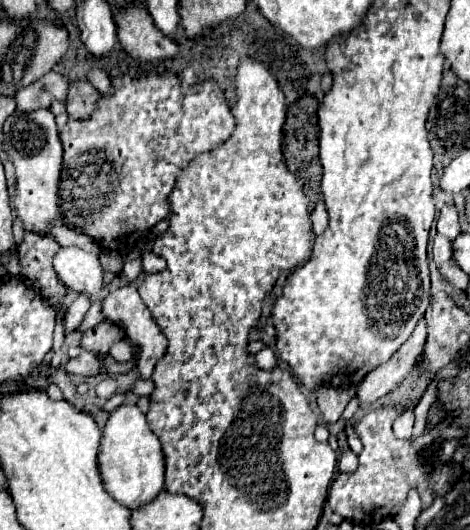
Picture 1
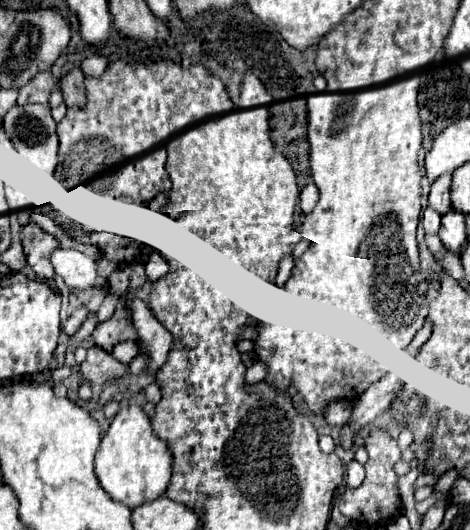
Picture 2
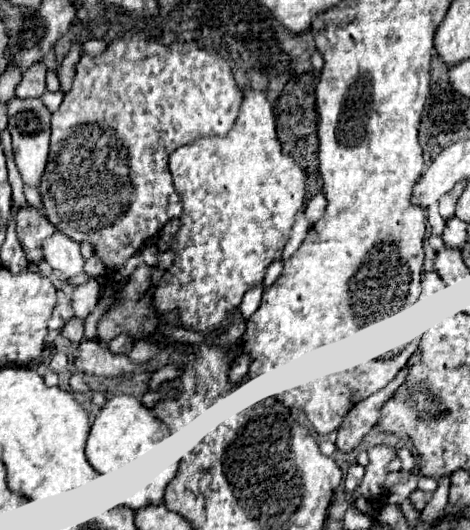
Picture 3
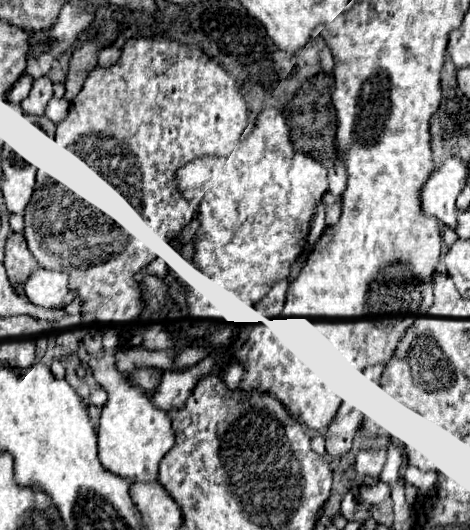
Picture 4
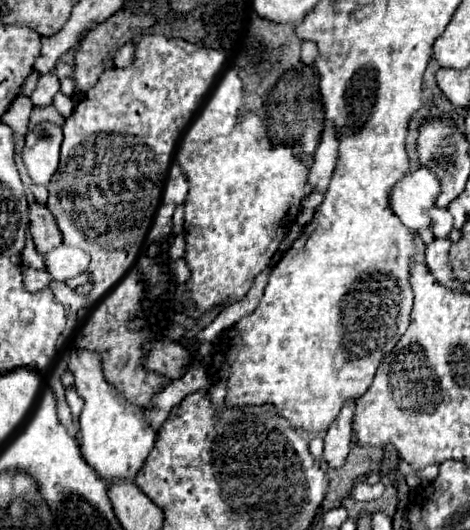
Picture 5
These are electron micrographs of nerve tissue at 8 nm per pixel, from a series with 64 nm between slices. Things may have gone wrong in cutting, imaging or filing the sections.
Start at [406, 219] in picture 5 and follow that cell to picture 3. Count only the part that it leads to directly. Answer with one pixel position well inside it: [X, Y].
[461, 162]

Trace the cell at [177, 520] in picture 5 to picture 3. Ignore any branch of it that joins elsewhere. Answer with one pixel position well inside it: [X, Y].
[251, 480]

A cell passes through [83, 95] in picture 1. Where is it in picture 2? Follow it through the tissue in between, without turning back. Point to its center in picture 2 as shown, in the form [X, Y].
[74, 91]

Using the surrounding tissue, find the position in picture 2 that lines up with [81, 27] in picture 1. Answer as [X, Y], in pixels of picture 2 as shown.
[78, 25]

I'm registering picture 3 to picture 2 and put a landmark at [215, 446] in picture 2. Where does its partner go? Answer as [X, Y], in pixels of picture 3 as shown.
[215, 450]

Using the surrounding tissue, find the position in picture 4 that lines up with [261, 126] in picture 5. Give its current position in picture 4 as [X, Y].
[282, 129]

